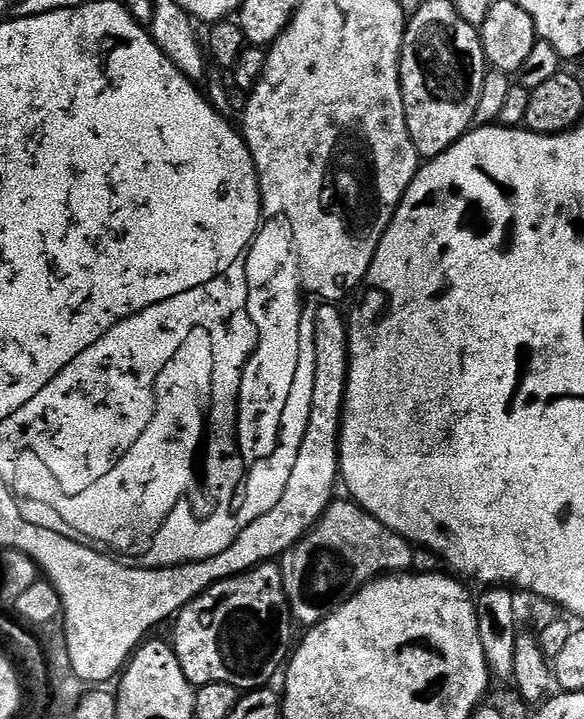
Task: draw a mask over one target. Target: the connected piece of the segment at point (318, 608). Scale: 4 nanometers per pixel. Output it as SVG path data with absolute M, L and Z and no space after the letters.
M343 499L329 504L319 522L279 561L288 606L297 625L311 626L322 622L371 580L413 567L414 548L405 536L387 528L351 499Z

